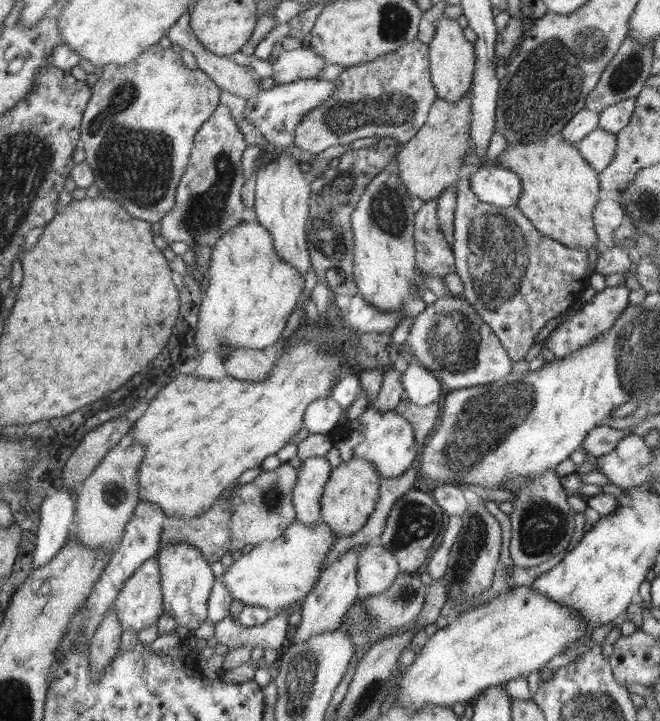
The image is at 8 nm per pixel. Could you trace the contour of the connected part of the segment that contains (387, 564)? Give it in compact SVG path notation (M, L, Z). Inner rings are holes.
M379 543L368 544L357 558L359 598L386 592L400 572L402 571L393 554Z

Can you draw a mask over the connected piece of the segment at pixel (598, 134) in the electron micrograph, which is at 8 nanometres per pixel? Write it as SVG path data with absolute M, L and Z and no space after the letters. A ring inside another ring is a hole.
M598 126L588 136L580 140L576 147L584 161L588 162L588 165L599 173L606 169L606 166L609 166L614 159L617 138L615 134Z

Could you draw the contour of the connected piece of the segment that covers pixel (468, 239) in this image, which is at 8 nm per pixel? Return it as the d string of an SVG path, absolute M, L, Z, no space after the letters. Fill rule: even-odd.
M460 174L454 186L457 194L453 220L452 252L455 256L455 273L464 285L460 296L471 305L476 314L494 331L508 357L513 361L524 359L534 345L536 334L580 299L594 273L588 263L586 251L569 247L542 234L516 206L502 208L481 201L472 192L469 174Z

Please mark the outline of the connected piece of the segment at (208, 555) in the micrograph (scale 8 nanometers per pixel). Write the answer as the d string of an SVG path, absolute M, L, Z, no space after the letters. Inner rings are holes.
M219 498L210 510L198 516L192 518L186 518L184 515L165 517L159 550L166 545L188 543L195 546L210 564L218 562L226 552L231 550L231 516L230 499Z

